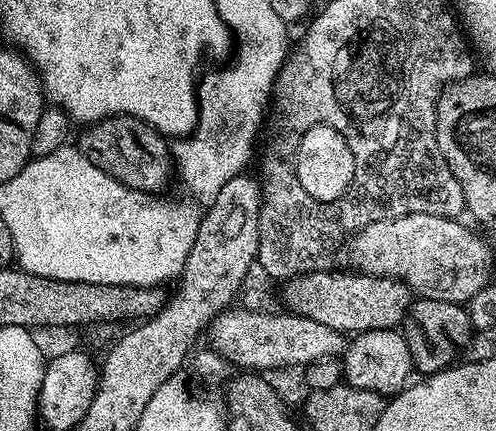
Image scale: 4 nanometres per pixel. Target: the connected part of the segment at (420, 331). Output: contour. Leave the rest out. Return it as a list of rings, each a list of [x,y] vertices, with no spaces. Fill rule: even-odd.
[[[418,297],[411,300],[410,310],[406,312],[404,336],[415,370],[422,375],[438,373],[455,364],[458,349],[465,350],[469,346],[472,340],[470,314],[456,303]]]

